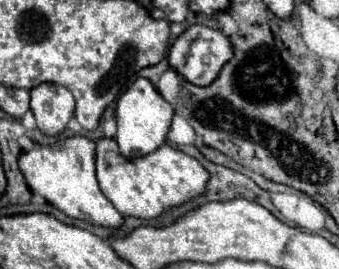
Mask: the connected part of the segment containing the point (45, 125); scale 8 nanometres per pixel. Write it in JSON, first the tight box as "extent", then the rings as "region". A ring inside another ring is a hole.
{"extent":[29,84,75,134],"region":[[[39,84],[29,90],[31,112],[37,118],[37,128],[45,134],[61,134],[75,112],[75,98],[59,84]]]}

